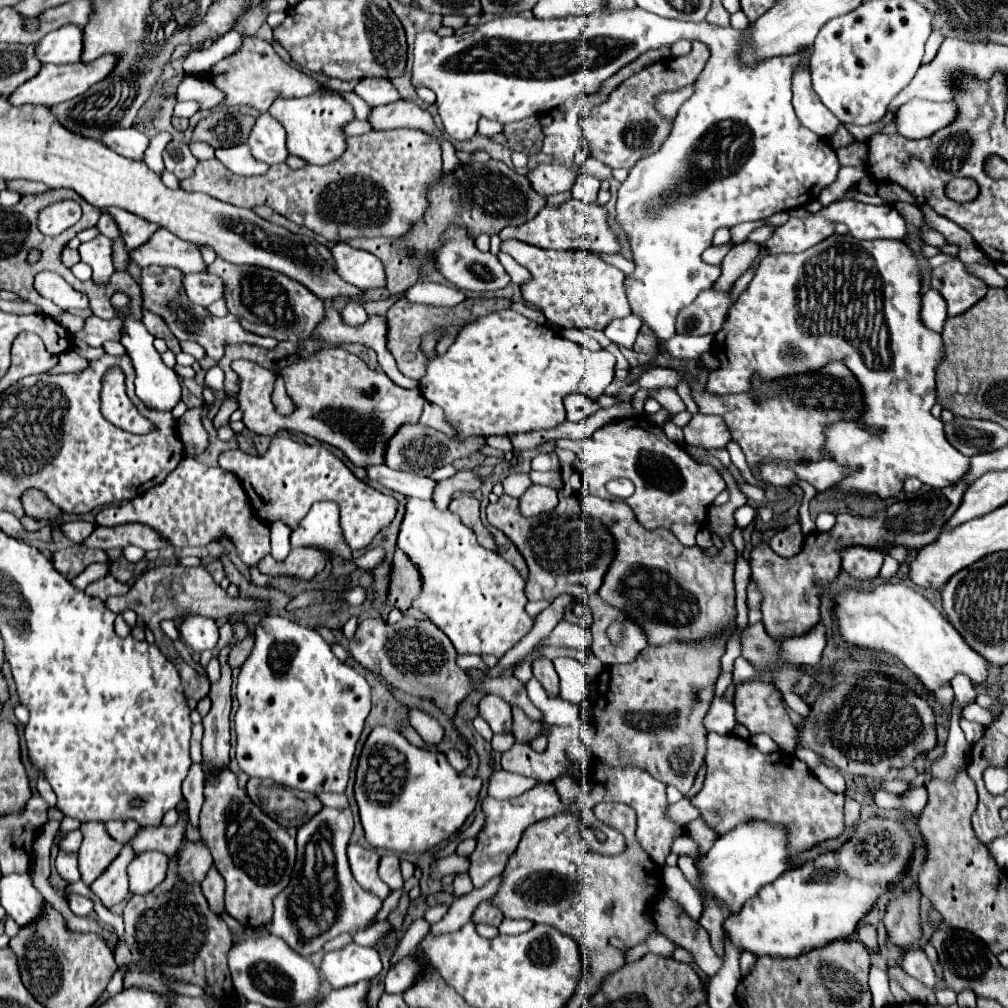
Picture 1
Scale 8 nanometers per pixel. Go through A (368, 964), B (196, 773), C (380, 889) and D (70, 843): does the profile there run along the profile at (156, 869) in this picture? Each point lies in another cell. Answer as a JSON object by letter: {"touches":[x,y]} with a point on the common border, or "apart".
{"A":"apart","B":"apart","C":"apart","D":"apart"}

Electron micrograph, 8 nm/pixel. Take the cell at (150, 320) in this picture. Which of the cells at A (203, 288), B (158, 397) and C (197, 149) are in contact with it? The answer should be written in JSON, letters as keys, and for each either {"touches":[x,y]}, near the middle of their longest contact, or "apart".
{"A":"apart","B":{"touches":[148,330]},"C":"apart"}

